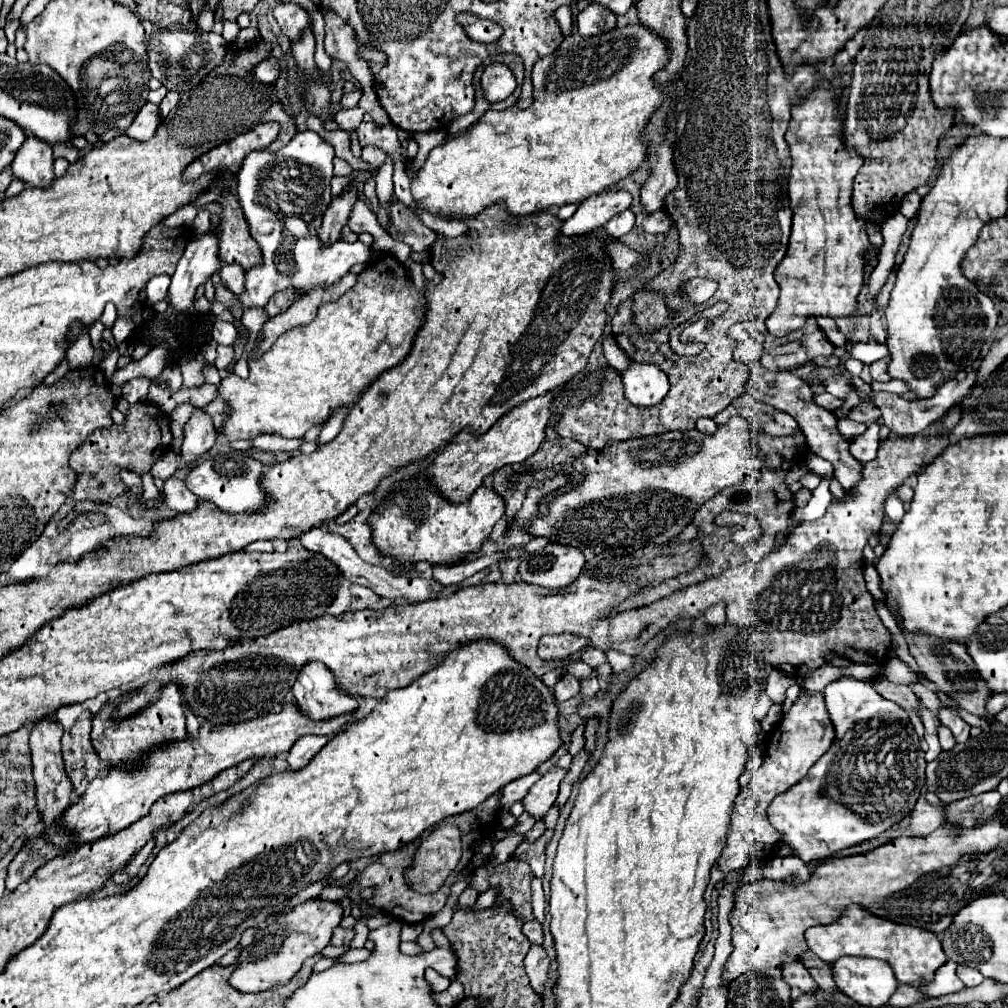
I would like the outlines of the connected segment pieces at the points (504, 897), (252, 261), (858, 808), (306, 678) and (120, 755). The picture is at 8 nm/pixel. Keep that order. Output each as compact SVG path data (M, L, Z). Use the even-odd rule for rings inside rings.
M509 859L499 865L491 865L487 861L473 871L469 887L475 889L477 893L495 887L499 895L493 907L513 903L513 909L517 911L521 921L527 923L535 919L531 911L531 881L533 881L531 867L521 859Z
M225 193L219 201L223 205L219 221L219 259L221 263L239 263L245 271L261 265L261 249L249 233L241 205L233 193Z
M841 677L829 683L823 695L829 719L837 725L835 741L811 773L789 787L787 793L777 795L767 809L771 825L783 835L783 843L805 863L829 859L839 849L877 837L907 817L919 799L927 765L909 713L883 699L871 683ZM877 753L877 767L885 767L883 757L889 755L887 769L877 769L877 775L873 775L867 763Z
M319 663L305 665L293 685L293 697L299 703L301 713L313 721L325 721L353 713L359 707L357 697L347 697L333 685L333 673Z
M167 685L161 691L159 701L149 705L143 713L115 723L111 719L113 713L113 703L107 703L101 707L101 711L93 717L93 731L91 731L91 743L97 755L103 757L111 767L117 765L129 765L129 761L141 753L149 753L149 749L155 749L157 745L169 743L169 741L181 741L187 737L185 729L185 715L181 707L181 693L175 685Z

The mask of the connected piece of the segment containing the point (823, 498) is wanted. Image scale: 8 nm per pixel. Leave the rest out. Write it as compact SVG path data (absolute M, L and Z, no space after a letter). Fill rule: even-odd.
M823 477L821 485L813 491L811 501L803 509L795 511L799 521L813 521L813 519L819 519L825 515L825 509L829 507L829 503L833 499L829 493L829 483L831 483L831 477Z

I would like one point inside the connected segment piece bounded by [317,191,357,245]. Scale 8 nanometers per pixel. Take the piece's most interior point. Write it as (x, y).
(335, 217)

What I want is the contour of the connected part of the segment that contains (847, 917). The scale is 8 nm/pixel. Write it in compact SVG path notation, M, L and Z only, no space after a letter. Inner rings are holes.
M849 905L849 909L845 909L845 913L837 917L837 921L825 927L821 925L809 927L805 931L805 941L809 949L827 963L843 955L881 959L893 969L899 985L915 985L919 981L931 983L935 971L947 961L941 949L941 941L937 939L935 933L929 933L925 929L913 929L911 925L897 925L893 921L879 919L859 905Z

